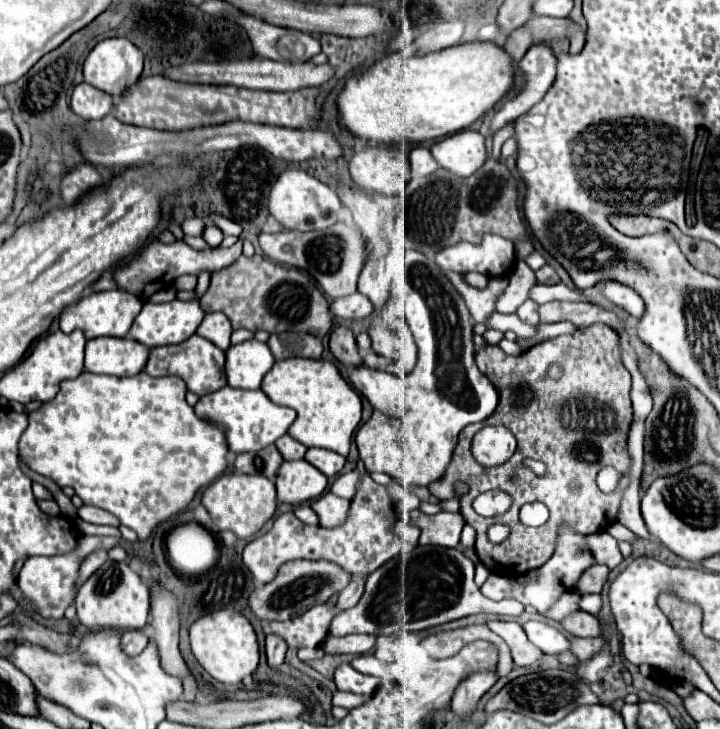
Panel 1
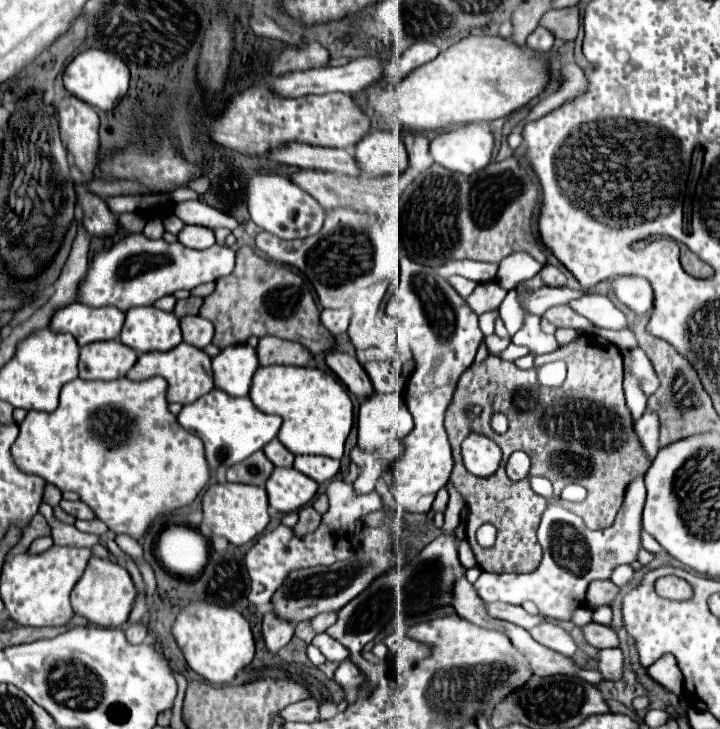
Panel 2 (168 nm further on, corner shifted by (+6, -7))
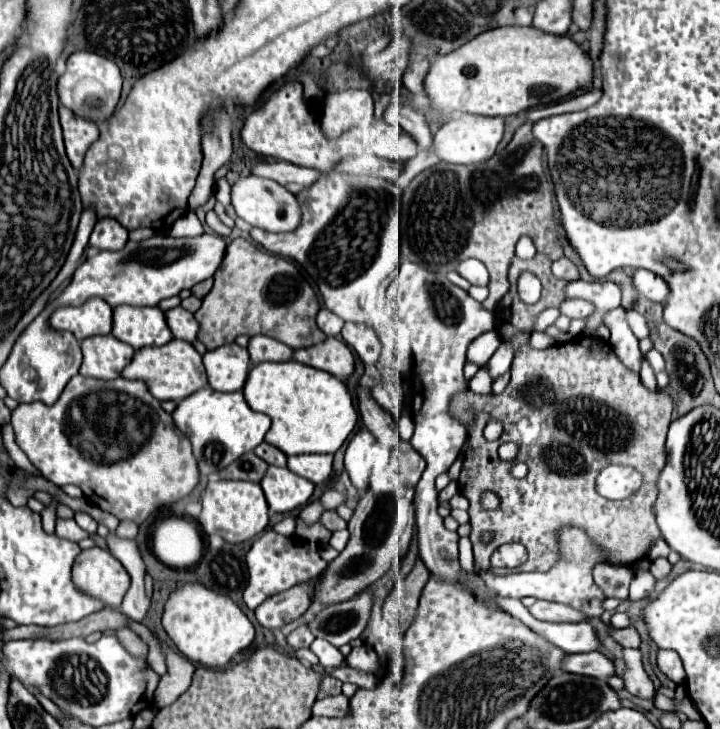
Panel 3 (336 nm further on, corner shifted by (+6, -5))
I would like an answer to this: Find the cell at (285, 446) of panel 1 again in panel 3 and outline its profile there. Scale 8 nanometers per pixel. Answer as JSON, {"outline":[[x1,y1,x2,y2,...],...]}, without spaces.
{"outline":[[267,442,257,446,255,454,259,458,263,458,267,464,273,464,273,466,285,466,287,464,287,456,279,448,275,448,273,444,267,444]]}

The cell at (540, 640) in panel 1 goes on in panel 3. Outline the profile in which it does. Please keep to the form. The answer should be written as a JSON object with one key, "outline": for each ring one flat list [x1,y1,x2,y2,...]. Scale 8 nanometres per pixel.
{"outline":[[529,612,523,616,523,622,539,636,555,644,567,654,575,652,593,652,601,646,595,630,587,622,541,622]]}

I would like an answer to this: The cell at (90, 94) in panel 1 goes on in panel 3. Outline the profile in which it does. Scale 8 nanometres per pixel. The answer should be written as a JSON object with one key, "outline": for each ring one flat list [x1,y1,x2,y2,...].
{"outline":[[59,106,59,116,61,116,61,128,63,128,67,156,73,164,73,168,79,172,83,166,85,152,99,138,99,128,95,122,77,118,77,114,73,114,65,106]]}

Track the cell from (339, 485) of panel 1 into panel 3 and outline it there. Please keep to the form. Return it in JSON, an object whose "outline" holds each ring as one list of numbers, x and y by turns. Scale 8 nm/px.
{"outline":[[315,500,315,502,307,504,307,506,299,512,299,516,301,516,307,524,313,524,313,522,317,522,317,520,321,518,321,514,323,514,325,510,327,510,327,508,323,508,323,504,321,504,319,500]]}

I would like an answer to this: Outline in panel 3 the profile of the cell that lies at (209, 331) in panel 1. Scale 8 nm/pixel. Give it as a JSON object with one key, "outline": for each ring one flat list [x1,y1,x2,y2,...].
{"outline":[[177,306,173,310,167,310,165,312,165,318,167,318,167,324,173,330,173,336,175,338,185,340,185,342,191,342,191,344,197,340,199,322,195,320,195,316,191,312,187,312,185,308]]}

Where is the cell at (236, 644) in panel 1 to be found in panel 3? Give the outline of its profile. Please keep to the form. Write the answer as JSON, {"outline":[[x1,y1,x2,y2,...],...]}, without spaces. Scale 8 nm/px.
{"outline":[[185,584,169,596,163,612,163,628,185,658,213,670,223,670,255,638,255,628,241,608,229,596,217,594,201,584]]}

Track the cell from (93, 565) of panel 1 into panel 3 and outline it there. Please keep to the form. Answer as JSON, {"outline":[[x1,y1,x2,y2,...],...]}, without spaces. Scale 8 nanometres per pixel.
{"outline":[[57,518,57,526,55,526,55,534,63,540,71,540,71,542,79,542,83,538,87,538,89,534,77,526,75,520,63,520,63,518]]}

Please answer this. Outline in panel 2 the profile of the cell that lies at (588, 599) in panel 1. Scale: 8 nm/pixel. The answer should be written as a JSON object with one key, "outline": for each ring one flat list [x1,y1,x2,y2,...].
{"outline":[[599,606,599,608,595,608,593,610,593,620,597,622,597,624,611,624,611,620,613,620,613,612,611,612,611,608,609,606]]}

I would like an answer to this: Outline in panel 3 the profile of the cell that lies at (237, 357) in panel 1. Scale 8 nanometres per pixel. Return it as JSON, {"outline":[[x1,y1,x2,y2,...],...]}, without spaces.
{"outline":[[225,344,203,356,203,364,209,376,209,386,219,392,243,390,249,374,249,352,239,344]]}

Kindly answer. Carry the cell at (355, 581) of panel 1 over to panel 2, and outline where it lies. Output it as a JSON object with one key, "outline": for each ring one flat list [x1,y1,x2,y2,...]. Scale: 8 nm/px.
{"outline":[[327,612,327,614,319,614,319,616,311,618,309,624,311,624,311,628,313,628,315,634,321,634,321,632,325,632,335,620,337,620,337,612]]}

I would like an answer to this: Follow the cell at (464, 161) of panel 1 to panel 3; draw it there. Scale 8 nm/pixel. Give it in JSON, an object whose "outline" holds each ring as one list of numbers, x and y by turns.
{"outline":[[463,114,455,120,449,120,447,124,443,124,437,134,433,136,433,148,437,152,437,156,443,162,449,164,473,164,473,162,485,162,489,160,495,150,497,144,503,138,503,118,495,116,495,118,487,118,487,116,473,116,473,114]]}

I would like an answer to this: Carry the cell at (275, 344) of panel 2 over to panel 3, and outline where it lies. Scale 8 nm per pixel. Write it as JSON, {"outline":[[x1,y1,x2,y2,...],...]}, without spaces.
{"outline":[[253,336,247,346,251,354,251,362,285,362,293,360,293,348,285,346,283,342,277,342,275,338,269,336]]}

